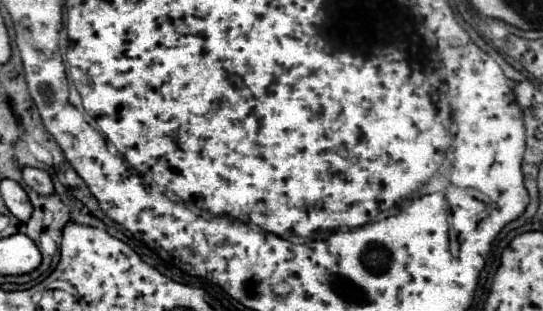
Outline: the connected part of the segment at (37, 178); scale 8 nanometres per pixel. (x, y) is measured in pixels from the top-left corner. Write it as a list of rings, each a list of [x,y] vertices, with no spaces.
[[[24,167],[22,169],[22,177],[24,177],[24,183],[28,187],[32,187],[36,193],[40,193],[40,195],[54,193],[52,179],[50,179],[50,175],[46,171],[36,169],[36,167]]]

